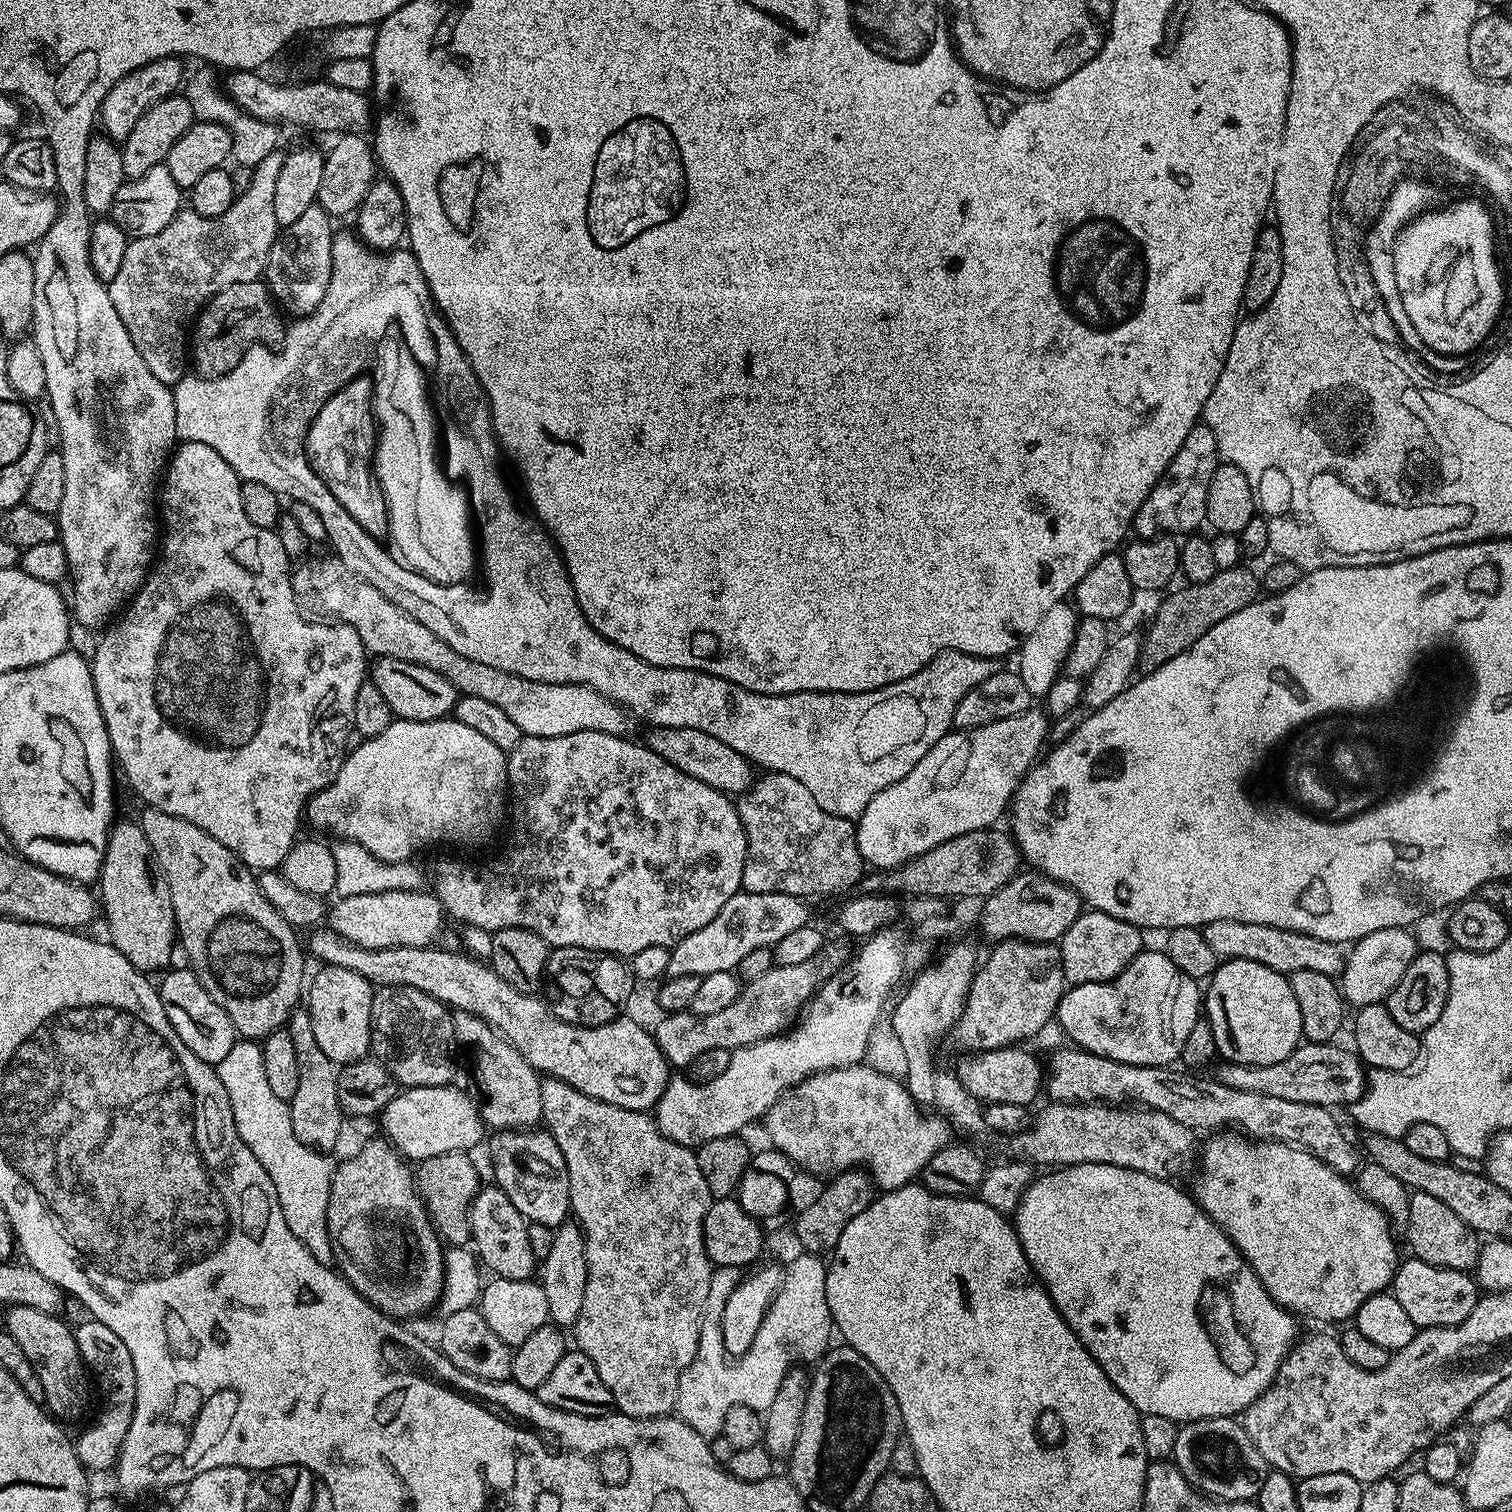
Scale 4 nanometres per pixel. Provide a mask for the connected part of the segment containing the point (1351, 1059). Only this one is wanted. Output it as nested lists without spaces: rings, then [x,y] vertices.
[[[1301,1043],[1282,1062],[1270,1066],[1221,1063],[1214,1078],[1230,1090],[1246,1090],[1250,1094],[1266,1094],[1270,1098],[1286,1098],[1286,1102],[1306,1102],[1331,1109],[1332,1104],[1351,1106],[1364,1092],[1366,1068],[1351,1047],[1339,1048],[1339,1043]]]

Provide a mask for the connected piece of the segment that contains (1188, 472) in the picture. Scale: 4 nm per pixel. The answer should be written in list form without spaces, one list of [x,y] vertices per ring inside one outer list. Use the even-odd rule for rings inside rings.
[[[1198,422],[1190,430],[1190,434],[1186,434],[1186,442],[1182,442],[1182,446],[1178,450],[1178,454],[1174,454],[1174,458],[1170,462],[1170,466],[1166,466],[1166,470],[1162,474],[1162,478],[1150,490],[1150,494],[1142,502],[1142,506],[1138,510],[1138,514],[1132,519],[1132,528],[1135,535],[1140,538],[1150,536],[1163,536],[1165,534],[1192,534],[1197,531],[1196,528],[1201,523],[1205,523],[1208,511],[1206,510],[1206,498],[1210,490],[1210,478],[1214,478],[1214,470],[1218,463],[1218,442],[1214,438],[1214,430],[1210,430],[1207,424]]]

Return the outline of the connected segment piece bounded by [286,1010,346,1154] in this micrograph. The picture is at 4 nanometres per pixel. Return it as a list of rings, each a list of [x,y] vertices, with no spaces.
[[[306,1010],[293,1012],[286,1025],[294,1050],[298,1050],[298,1090],[290,1101],[290,1118],[294,1122],[294,1134],[302,1146],[313,1148],[315,1152],[331,1153],[332,1147],[340,1140],[340,1131],[344,1128],[346,1117],[338,1102],[338,1084],[336,1074],[338,1066],[318,1046],[314,1038],[314,1022]]]

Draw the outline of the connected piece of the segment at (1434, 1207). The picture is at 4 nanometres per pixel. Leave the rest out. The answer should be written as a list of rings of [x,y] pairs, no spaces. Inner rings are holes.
[[[1412,1192],[1410,1195],[1410,1210],[1406,1217],[1408,1223],[1408,1244],[1412,1247],[1411,1255],[1422,1262],[1430,1262],[1430,1266],[1449,1268],[1459,1272],[1475,1269],[1476,1259],[1480,1253],[1481,1241],[1446,1202],[1438,1202],[1434,1194]]]

